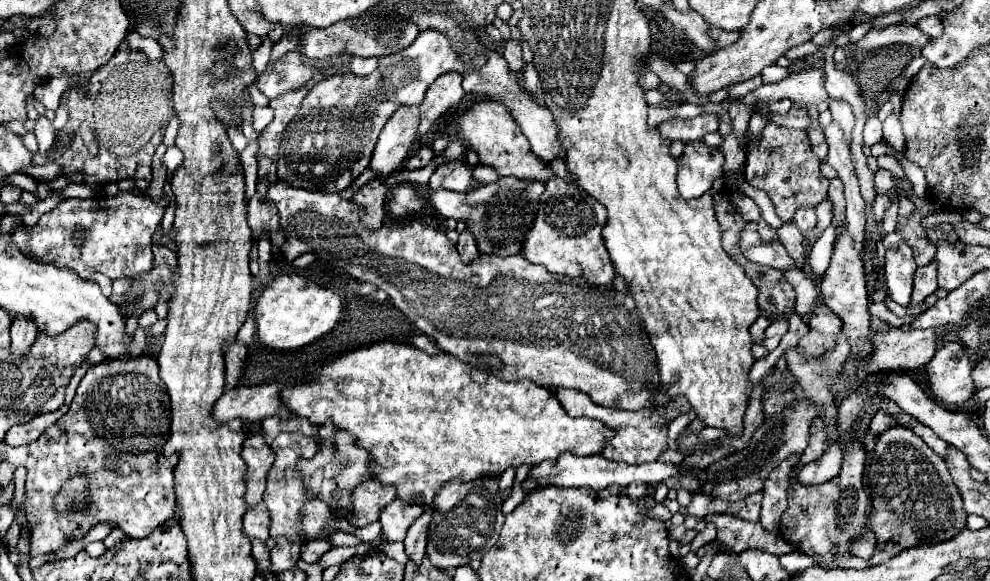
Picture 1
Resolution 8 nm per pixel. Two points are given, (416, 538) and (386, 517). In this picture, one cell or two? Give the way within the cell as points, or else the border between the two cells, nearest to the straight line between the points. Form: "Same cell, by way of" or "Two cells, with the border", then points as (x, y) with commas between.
Two cells, with the border (403, 541), (404, 538), (406, 538), (406, 534), (408, 533), (409, 527), (424, 513), (424, 508)

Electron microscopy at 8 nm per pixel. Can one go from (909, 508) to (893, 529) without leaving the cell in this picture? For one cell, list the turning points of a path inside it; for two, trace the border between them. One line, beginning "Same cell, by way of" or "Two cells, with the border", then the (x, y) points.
Same cell, by way of (903, 519)

